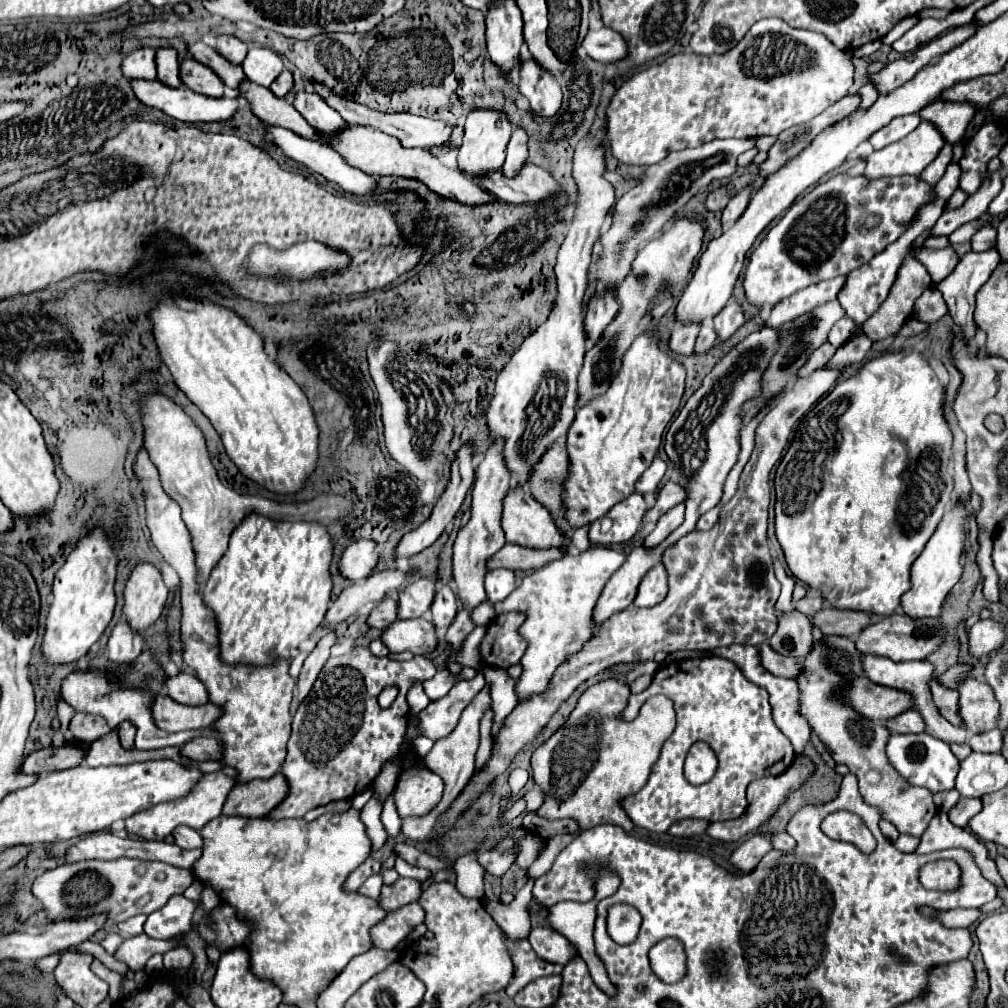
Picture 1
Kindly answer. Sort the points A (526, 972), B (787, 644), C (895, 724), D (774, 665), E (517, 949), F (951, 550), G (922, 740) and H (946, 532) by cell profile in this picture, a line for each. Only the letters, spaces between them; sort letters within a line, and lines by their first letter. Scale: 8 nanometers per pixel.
A E
B
C
D
F H
G

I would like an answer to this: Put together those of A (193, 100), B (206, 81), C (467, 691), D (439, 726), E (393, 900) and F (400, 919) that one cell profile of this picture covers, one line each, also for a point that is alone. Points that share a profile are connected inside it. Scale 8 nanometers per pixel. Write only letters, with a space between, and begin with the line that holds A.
A
B
C D
E
F

